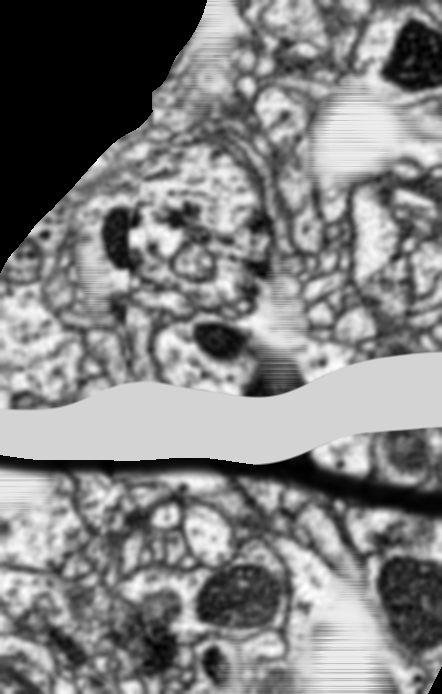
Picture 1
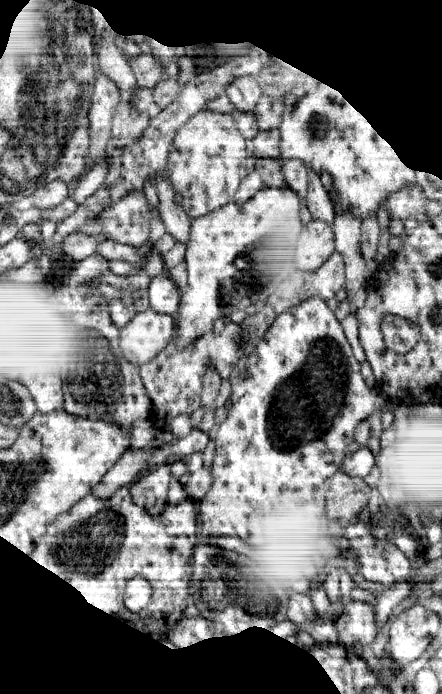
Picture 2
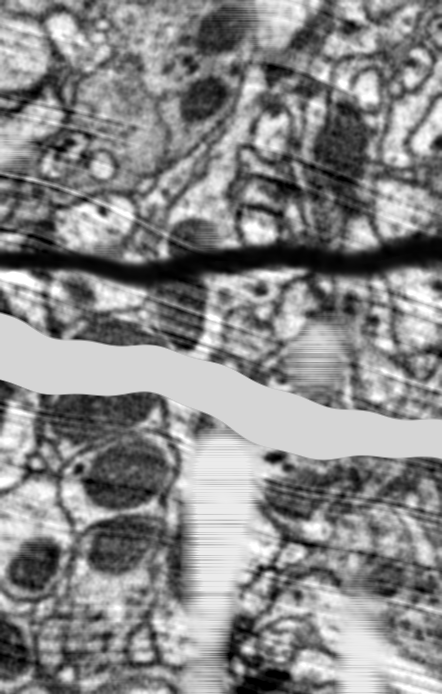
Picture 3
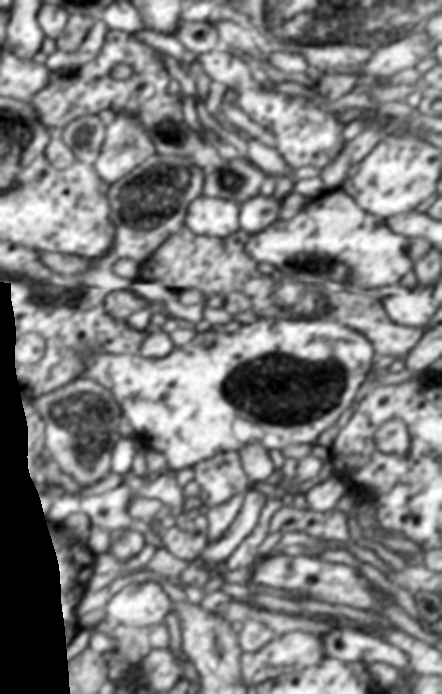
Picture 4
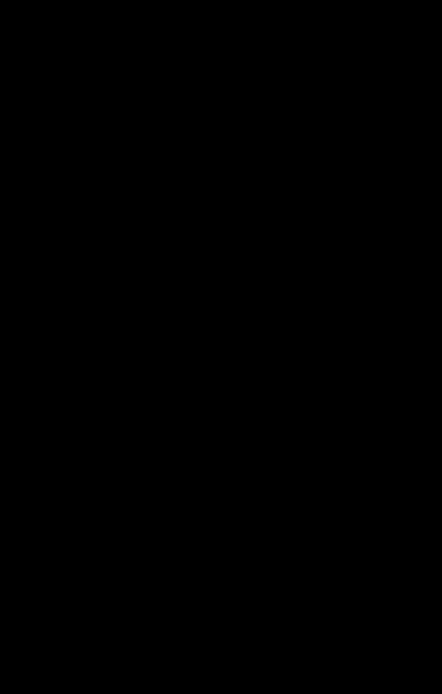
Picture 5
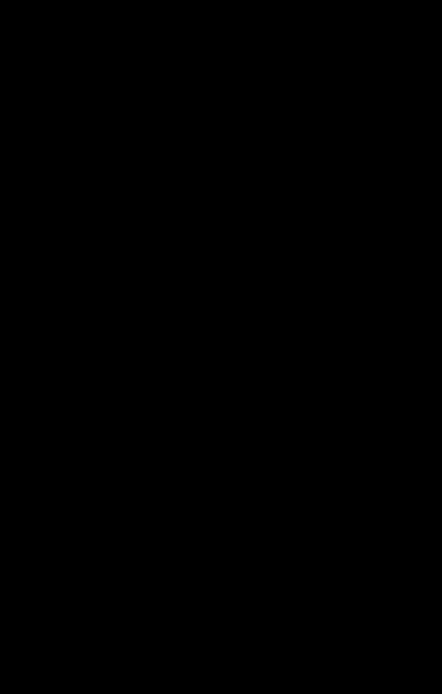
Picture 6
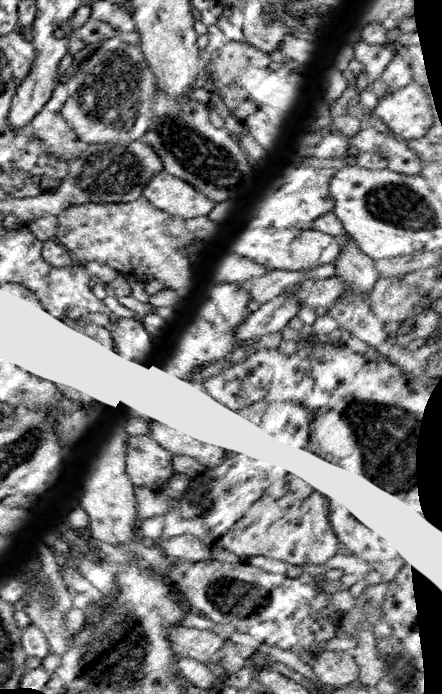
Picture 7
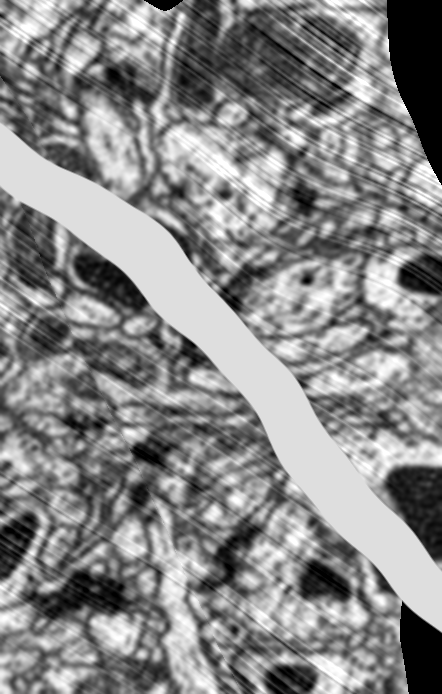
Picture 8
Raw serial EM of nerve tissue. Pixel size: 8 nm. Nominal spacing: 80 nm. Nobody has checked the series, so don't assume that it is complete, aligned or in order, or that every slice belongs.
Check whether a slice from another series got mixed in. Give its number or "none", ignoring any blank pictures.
3

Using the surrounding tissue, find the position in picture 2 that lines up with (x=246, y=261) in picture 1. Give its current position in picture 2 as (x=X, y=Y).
(x=410, y=387)

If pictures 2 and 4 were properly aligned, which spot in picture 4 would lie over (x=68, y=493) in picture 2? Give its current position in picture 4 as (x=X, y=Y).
(x=42, y=236)

